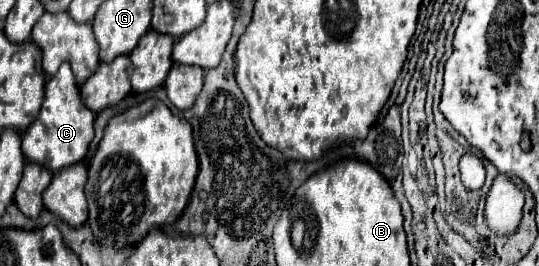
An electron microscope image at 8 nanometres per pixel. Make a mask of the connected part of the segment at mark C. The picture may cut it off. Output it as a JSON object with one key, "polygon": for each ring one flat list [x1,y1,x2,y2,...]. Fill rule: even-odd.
{"polygon":[[62,64,60,70,46,82,44,102,38,118,22,132,22,152,26,160,46,166,50,172,58,172,84,158,94,138,96,114,80,100,80,92,70,70,70,64]]}

